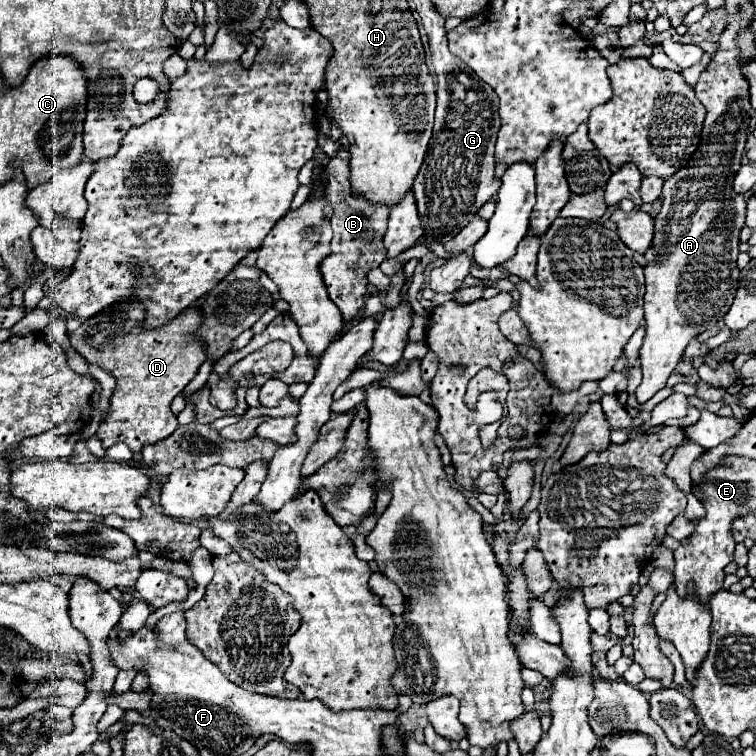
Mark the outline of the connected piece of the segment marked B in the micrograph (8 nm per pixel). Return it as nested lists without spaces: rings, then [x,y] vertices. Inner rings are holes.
[[[339,145],[339,151],[329,157],[323,167],[323,199],[327,199],[333,207],[333,241],[331,255],[327,255],[319,271],[327,285],[331,301],[341,309],[345,323],[355,319],[355,315],[363,309],[365,293],[367,293],[367,273],[381,265],[387,259],[387,249],[383,245],[383,235],[387,229],[389,207],[383,203],[371,203],[361,195],[353,195],[351,191],[351,171],[349,171],[351,153],[345,145]]]

